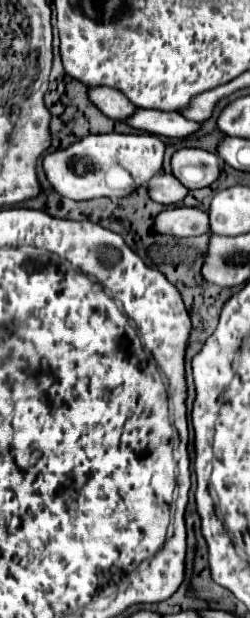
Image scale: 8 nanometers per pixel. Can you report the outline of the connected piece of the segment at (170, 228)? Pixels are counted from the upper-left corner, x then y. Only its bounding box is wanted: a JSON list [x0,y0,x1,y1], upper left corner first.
[155,207,209,237]

